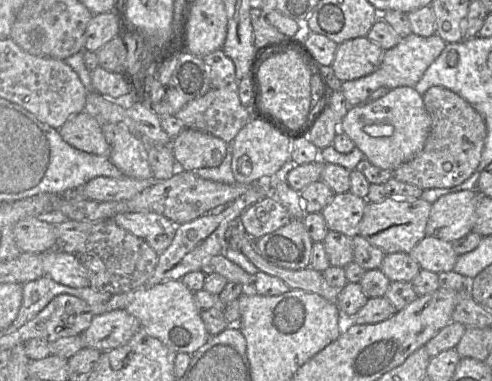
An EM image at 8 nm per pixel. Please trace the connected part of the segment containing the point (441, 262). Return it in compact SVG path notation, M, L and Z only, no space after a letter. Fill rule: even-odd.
M425 236L409 254L421 269L437 274L452 271L459 256L451 242L434 236Z

